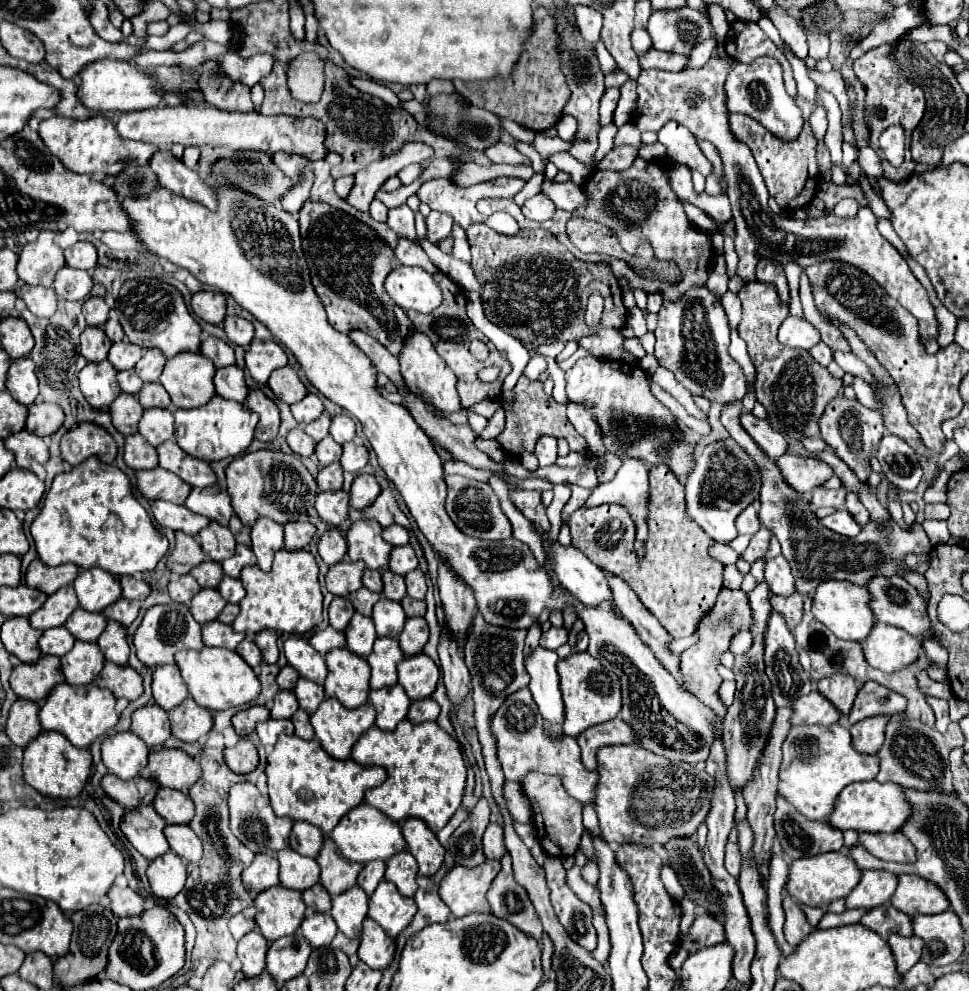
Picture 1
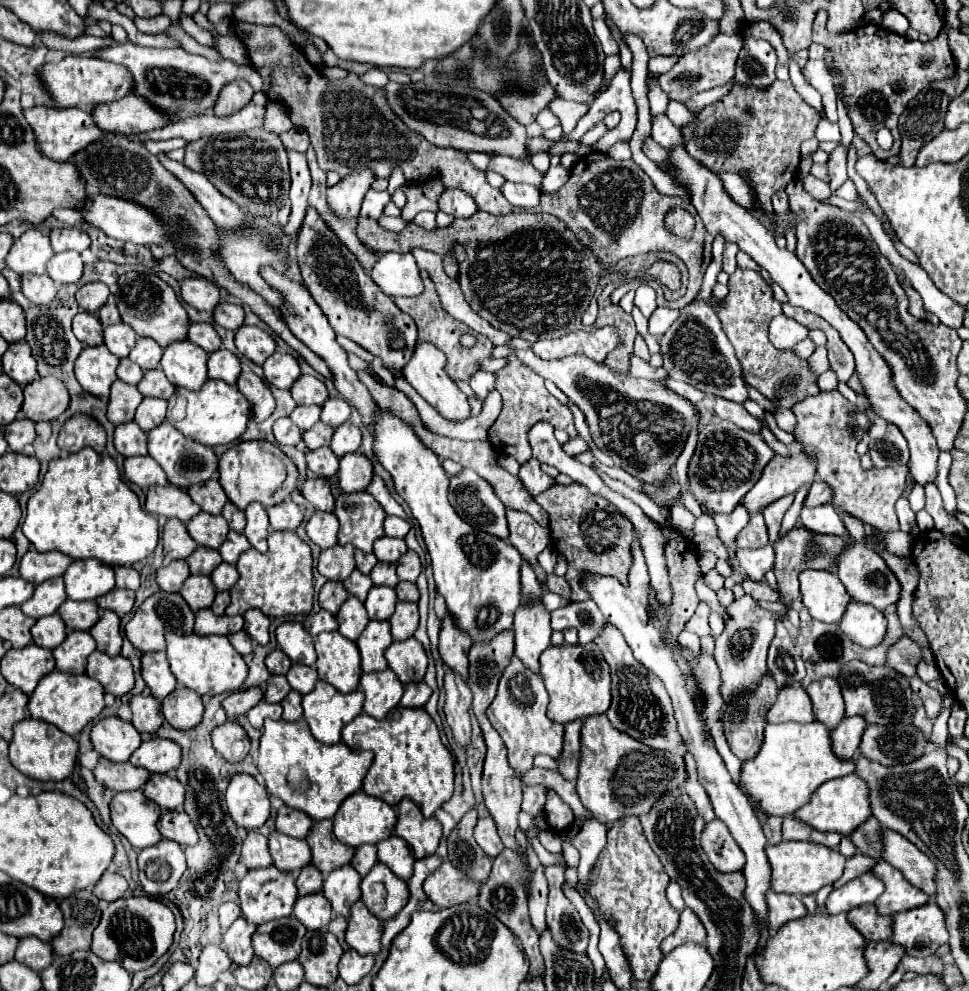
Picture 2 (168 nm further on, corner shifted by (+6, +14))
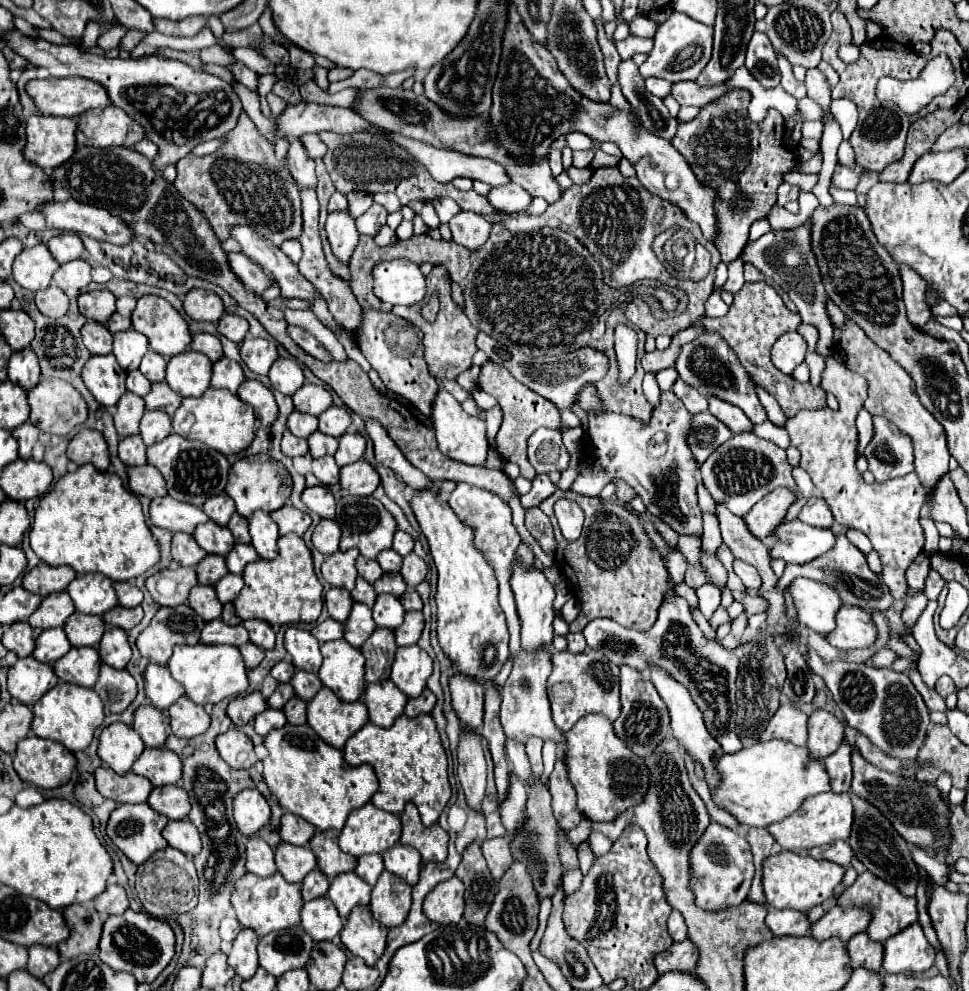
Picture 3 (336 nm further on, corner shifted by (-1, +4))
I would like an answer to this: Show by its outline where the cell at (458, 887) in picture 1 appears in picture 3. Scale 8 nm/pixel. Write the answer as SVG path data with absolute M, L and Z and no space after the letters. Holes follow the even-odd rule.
M451 877L443 883L439 883L423 903L423 913L429 921L439 925L455 925L463 919L463 901L465 887L457 877Z

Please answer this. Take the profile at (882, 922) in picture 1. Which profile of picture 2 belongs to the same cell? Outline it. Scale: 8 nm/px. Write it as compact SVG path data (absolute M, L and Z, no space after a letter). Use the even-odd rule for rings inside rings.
M874 903L850 909L848 921L866 937L866 941L886 941L892 937L892 917L876 913Z

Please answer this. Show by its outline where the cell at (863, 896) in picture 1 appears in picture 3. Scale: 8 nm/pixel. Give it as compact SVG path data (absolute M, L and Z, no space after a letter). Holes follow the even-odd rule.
M831 907L819 921L811 923L809 935L825 941L831 937L839 937L849 941L853 935L863 933L869 925L871 913L865 907Z

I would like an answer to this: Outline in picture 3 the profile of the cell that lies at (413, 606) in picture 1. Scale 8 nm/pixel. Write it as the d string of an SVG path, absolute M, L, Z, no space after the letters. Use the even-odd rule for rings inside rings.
M413 589L405 591L405 595L401 597L401 603L403 603L405 611L421 611L423 609L423 601L417 595L417 591L413 591Z

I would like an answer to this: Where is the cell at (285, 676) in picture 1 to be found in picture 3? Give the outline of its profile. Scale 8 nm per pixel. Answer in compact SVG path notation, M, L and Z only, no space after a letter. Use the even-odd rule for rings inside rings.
M279 661L273 669L271 669L271 675L279 681L279 683L287 683L295 673L295 667L289 663L289 661Z

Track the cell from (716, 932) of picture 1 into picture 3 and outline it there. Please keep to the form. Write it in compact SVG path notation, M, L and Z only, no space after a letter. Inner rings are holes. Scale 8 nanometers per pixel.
M685 939L681 943L673 943L671 949L667 949L665 953L659 953L653 959L653 963L655 963L655 969L659 971L659 975L665 975L669 971L693 973L697 967L697 957L699 957L697 947L693 947L693 943L689 939Z

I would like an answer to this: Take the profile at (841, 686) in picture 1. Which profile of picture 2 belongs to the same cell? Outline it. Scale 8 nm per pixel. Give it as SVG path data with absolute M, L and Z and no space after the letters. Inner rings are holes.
M822 677L820 681L812 681L806 691L812 697L816 719L828 729L836 729L844 717L844 699L840 697L840 685L836 685L836 679Z

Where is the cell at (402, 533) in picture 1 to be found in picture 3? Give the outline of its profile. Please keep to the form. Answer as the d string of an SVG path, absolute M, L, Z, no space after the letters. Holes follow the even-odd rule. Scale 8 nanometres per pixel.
M397 529L397 531L395 531L395 539L393 539L393 549L395 549L401 557L409 555L409 553L413 551L413 537L411 537L409 533Z

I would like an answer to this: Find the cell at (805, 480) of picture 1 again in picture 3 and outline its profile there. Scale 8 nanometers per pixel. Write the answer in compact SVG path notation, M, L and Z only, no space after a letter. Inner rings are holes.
M779 487L765 495L759 503L755 503L755 507L743 517L751 535L755 535L757 539L765 539L779 523L783 523L785 513L795 499L795 493Z

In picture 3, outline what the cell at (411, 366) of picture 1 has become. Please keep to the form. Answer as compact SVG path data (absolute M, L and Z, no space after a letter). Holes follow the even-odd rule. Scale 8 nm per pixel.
M443 387L439 389L439 395L433 401L431 419L433 419L433 425L435 425L435 433L437 433L441 453L445 453L449 459L459 461L459 463L485 465L487 451L489 451L489 443L487 443L487 435L485 435L487 433L485 431L485 421L467 415L463 411L461 403L455 401L455 397L451 397Z

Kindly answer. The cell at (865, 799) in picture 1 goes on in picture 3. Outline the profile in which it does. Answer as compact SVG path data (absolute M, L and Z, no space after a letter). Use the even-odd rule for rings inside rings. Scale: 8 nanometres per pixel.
M819 793L811 799L805 799L799 807L799 811L795 811L795 815L789 815L787 819L773 823L767 827L767 831L771 833L771 837L787 851L799 851L799 849L811 849L811 847L819 847L837 839L847 839L849 831L853 825L853 805L849 801L849 793Z

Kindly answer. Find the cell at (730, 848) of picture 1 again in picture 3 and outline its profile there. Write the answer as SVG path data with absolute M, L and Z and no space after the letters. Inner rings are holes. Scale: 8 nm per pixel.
M713 823L705 829L703 837L695 847L691 849L691 871L689 871L689 887L695 895L695 903L703 911L723 911L727 907L743 903L743 899L749 893L755 867L753 867L753 855L747 839L739 833L735 833L729 827L723 827L719 823Z

